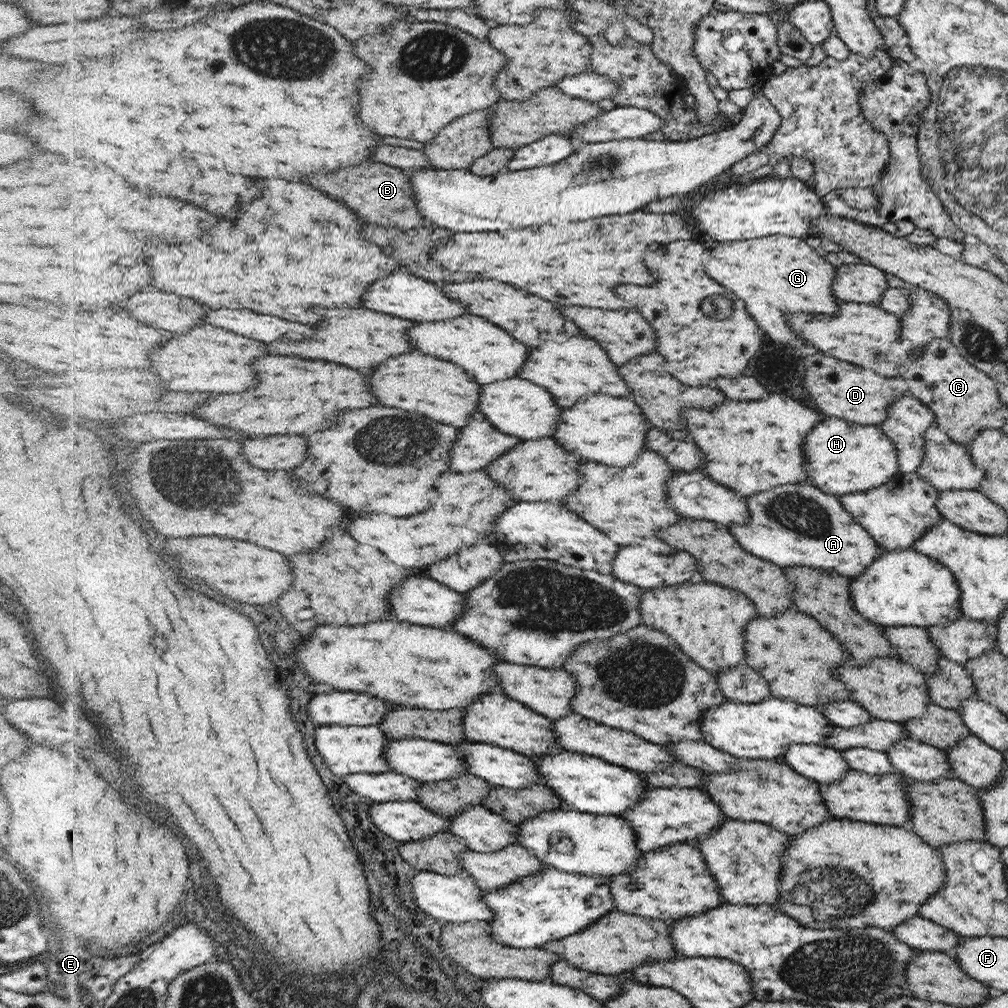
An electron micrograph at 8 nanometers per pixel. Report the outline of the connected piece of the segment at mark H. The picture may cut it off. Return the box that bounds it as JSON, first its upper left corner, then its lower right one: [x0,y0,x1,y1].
[805,417,899,496]

